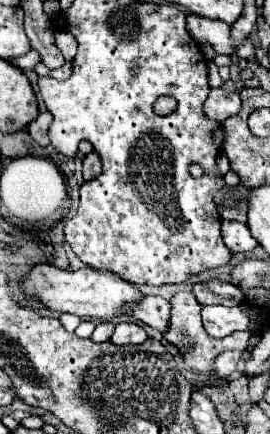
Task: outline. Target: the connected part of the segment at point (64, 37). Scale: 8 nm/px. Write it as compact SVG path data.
M56 31L56 45L58 45L58 49L62 51L62 55L64 55L64 59L68 61L68 63L72 63L72 59L74 59L74 55L76 55L76 39L68 33L68 31Z

